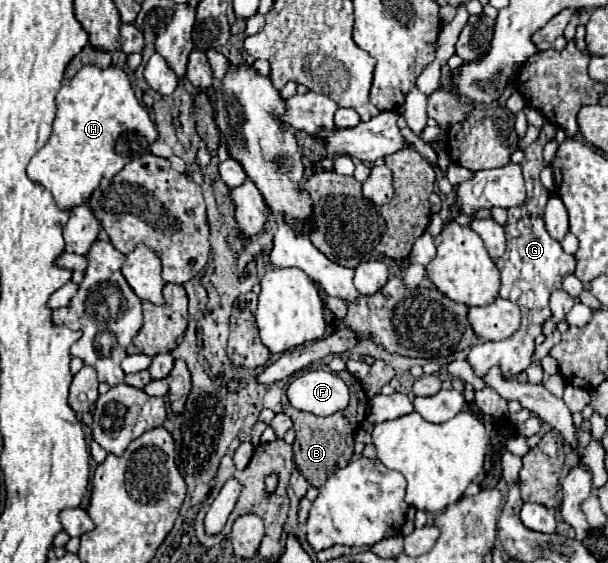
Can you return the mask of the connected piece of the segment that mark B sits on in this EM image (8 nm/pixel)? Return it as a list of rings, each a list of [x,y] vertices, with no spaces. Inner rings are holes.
[[[344,372],[344,382],[348,382],[350,390],[350,402],[344,410],[332,414],[332,416],[314,416],[310,412],[302,412],[290,406],[288,398],[282,398],[284,414],[288,414],[294,420],[295,442],[293,443],[293,453],[296,466],[302,472],[302,476],[316,488],[320,488],[326,478],[336,470],[336,466],[344,466],[349,463],[354,453],[355,432],[360,428],[362,420],[366,418],[366,408],[368,408],[368,398],[364,394],[362,384],[348,372]],[[339,453],[345,453],[343,456],[346,461],[340,459]],[[345,462],[345,463],[343,463]]]

